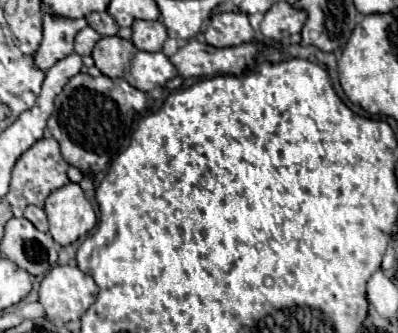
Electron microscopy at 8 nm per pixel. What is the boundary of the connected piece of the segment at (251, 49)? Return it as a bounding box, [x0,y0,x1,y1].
[170,38,260,78]

